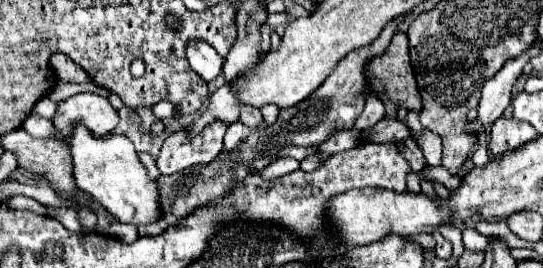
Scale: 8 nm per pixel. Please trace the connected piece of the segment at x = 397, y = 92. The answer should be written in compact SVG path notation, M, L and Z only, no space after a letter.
M398 31L392 37L390 45L386 47L386 51L368 61L368 65L366 65L366 83L368 83L368 87L372 87L376 97L384 103L386 117L394 115L392 111L396 111L400 107L412 109L412 111L420 111L420 93L418 93L418 87L416 87L416 81L414 81L414 71L412 71L412 65L410 65L406 33Z

